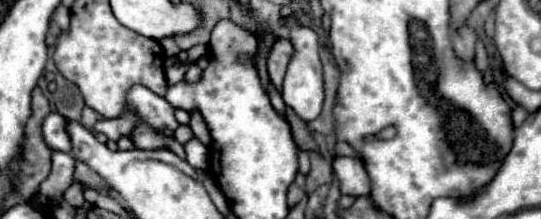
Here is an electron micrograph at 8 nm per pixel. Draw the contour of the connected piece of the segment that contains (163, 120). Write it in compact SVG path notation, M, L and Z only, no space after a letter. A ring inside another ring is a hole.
M135 84L127 92L125 110L117 118L101 118L95 122L93 132L105 134L109 140L119 140L121 136L131 136L133 128L143 122L155 132L177 130L179 122L173 116L173 106L163 96L157 96L149 88Z

